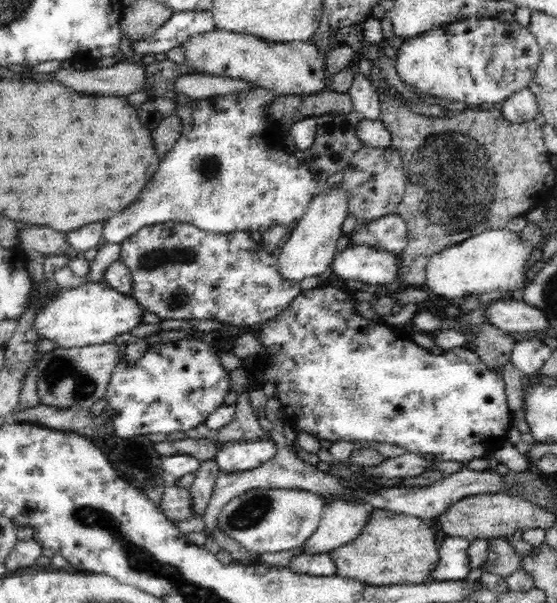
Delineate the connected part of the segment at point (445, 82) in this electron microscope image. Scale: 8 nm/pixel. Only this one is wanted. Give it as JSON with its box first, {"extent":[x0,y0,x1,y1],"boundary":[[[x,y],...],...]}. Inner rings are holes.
{"extent":[395,18,541,108],"boundary":[[[468,18],[442,28],[434,28],[418,39],[397,46],[395,68],[403,84],[420,95],[430,95],[448,101],[466,103],[476,108],[484,103],[502,103],[528,86],[537,74],[541,48],[530,30],[518,22],[501,22],[497,18]]]}

